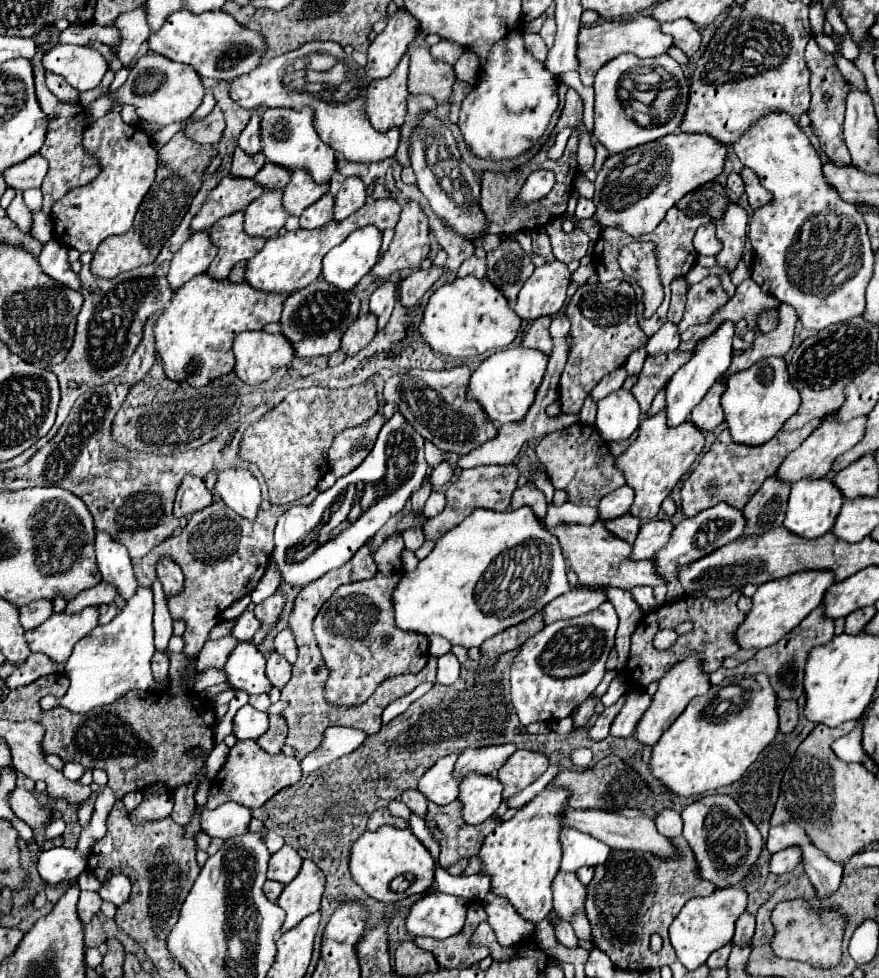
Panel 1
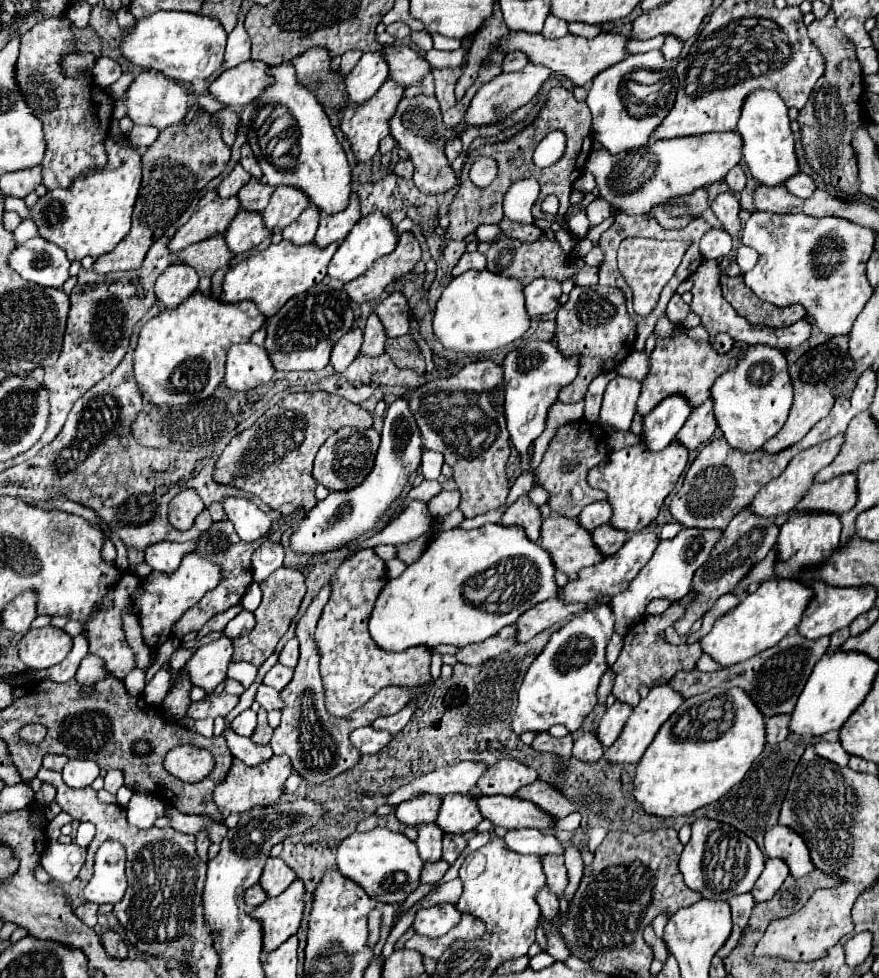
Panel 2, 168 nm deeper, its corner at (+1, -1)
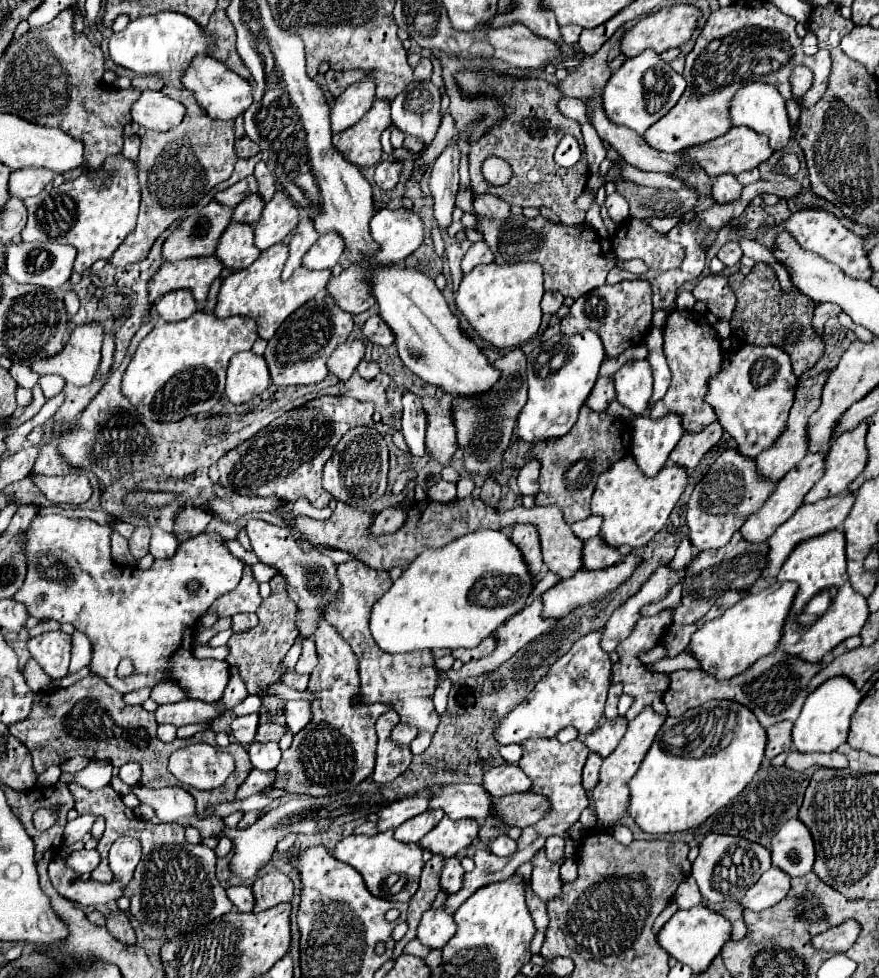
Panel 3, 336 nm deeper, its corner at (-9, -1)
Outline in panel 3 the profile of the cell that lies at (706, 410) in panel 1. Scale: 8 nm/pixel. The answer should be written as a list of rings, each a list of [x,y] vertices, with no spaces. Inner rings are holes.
[[[713,423],[707,431],[701,431],[699,435],[685,433],[681,437],[681,441],[677,443],[677,447],[671,451],[669,459],[679,467],[695,469],[699,465],[699,461],[703,459],[703,455],[719,443],[721,433],[723,433],[723,429],[719,423]]]

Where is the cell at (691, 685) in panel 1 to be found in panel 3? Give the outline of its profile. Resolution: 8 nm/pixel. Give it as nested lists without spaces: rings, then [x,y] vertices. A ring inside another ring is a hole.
[[[645,707],[641,715],[637,715],[633,721],[627,723],[627,733],[619,741],[617,749],[607,759],[603,759],[603,765],[599,771],[599,783],[593,789],[593,807],[595,807],[597,823],[601,827],[611,829],[627,813],[627,779],[631,779],[631,775],[635,775],[635,771],[639,769],[639,763],[643,761],[647,747],[651,747],[659,727],[663,725],[663,719],[665,717],[655,715],[651,707]]]

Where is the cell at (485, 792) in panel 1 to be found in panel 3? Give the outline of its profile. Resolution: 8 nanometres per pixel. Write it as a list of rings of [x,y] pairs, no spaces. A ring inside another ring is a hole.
[[[441,819],[433,831],[429,831],[419,847],[441,857],[455,857],[457,851],[469,847],[479,833],[479,825],[473,819]]]

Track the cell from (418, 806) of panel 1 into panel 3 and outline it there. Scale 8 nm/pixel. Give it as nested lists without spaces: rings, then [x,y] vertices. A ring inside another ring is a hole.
[[[451,857],[451,859],[445,859],[445,867],[443,867],[443,873],[441,873],[441,889],[449,895],[455,895],[461,887],[463,887],[463,867],[459,863],[457,857]]]

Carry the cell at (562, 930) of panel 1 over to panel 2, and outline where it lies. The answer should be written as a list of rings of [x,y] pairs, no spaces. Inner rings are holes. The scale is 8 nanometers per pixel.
[[[545,887],[545,891],[537,897],[537,901],[541,903],[541,913],[547,921],[553,921],[559,917],[559,899]]]

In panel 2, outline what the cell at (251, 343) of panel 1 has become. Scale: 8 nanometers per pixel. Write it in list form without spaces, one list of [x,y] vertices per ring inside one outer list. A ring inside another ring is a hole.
[[[253,343],[233,345],[227,355],[225,383],[233,391],[247,391],[267,383],[275,375],[275,367],[265,347]]]

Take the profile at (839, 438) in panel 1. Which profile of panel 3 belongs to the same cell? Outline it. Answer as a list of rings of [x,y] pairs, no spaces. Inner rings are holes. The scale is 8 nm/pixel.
[[[805,455],[805,457],[777,483],[777,487],[773,489],[773,493],[769,495],[769,499],[763,503],[763,507],[761,507],[757,513],[753,513],[753,515],[747,517],[745,525],[739,529],[741,535],[743,535],[743,539],[747,539],[749,543],[763,543],[763,541],[767,541],[767,539],[775,533],[775,529],[777,529],[779,525],[783,525],[783,523],[801,507],[803,497],[807,495],[807,491],[823,477],[823,467],[825,467],[825,459],[823,459],[823,457],[819,457],[819,455]]]

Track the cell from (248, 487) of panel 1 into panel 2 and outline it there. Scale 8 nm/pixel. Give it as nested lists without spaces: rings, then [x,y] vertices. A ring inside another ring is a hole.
[[[227,495],[223,499],[223,509],[227,513],[227,519],[235,525],[235,531],[243,541],[259,539],[271,529],[271,517],[263,513],[247,497]]]

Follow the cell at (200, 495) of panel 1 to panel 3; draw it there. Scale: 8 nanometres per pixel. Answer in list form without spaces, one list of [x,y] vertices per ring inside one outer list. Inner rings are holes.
[[[187,505],[175,517],[175,529],[173,529],[173,533],[175,533],[175,537],[179,541],[185,541],[189,537],[195,537],[195,535],[203,533],[211,519],[213,519],[213,515],[207,515],[207,511],[199,511],[199,507]]]

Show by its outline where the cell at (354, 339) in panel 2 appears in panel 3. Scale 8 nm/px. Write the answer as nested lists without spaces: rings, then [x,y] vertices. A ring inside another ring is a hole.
[[[345,341],[327,359],[327,369],[339,381],[347,381],[351,377],[351,373],[357,369],[363,355],[365,355],[365,343],[361,343],[361,341]]]

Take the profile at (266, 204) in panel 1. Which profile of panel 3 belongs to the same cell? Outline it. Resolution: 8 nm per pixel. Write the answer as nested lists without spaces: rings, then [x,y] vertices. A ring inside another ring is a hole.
[[[231,223],[215,249],[215,257],[229,271],[247,269],[259,257],[259,253],[261,251],[253,243],[253,227],[245,223]]]

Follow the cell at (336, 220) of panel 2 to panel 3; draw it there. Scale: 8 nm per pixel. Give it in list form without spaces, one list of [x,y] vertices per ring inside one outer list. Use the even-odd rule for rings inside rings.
[[[321,235],[315,245],[303,255],[301,265],[307,269],[333,269],[343,253],[343,239],[339,235]]]

